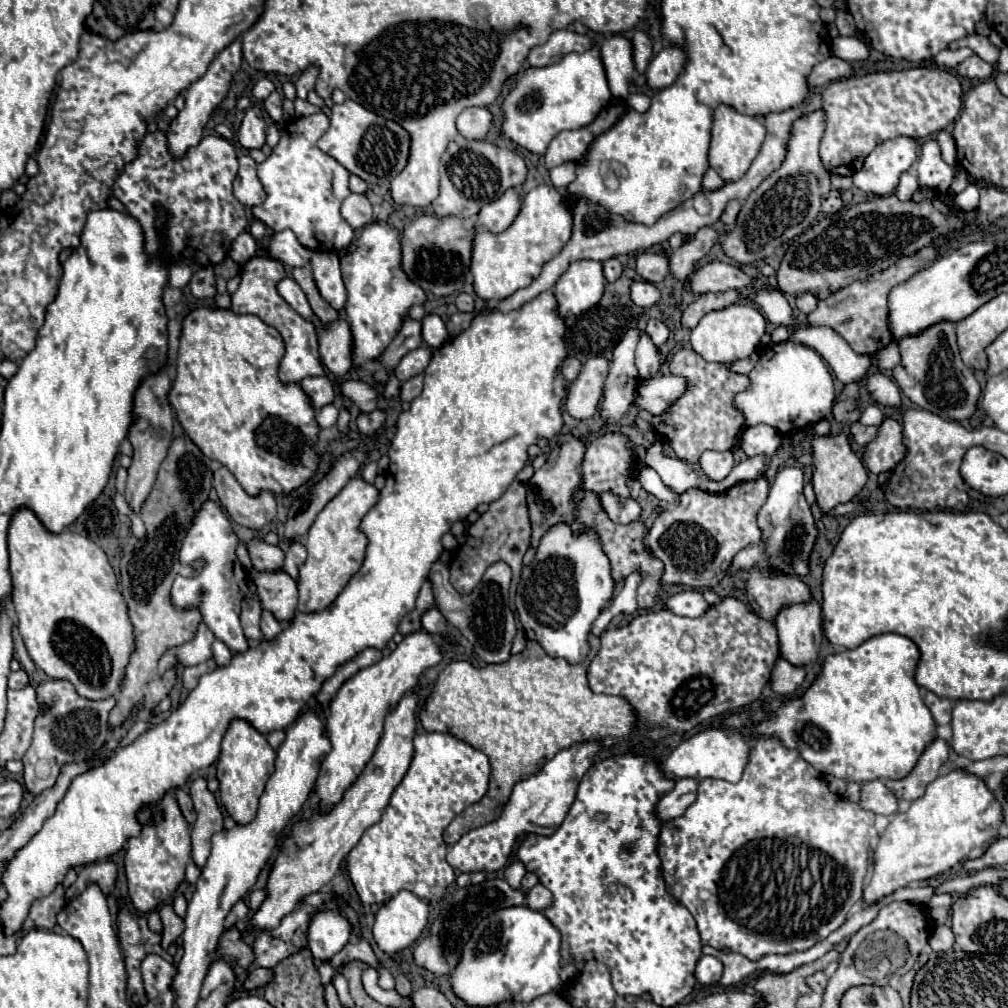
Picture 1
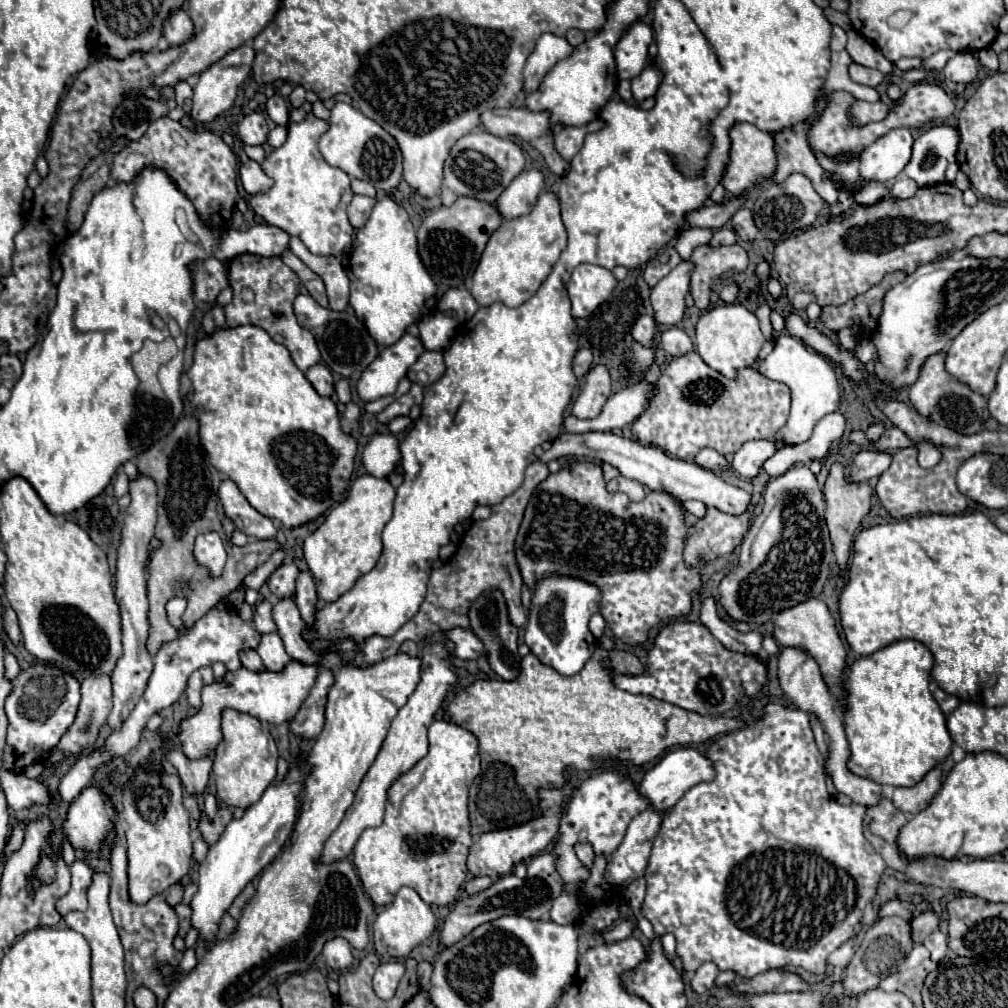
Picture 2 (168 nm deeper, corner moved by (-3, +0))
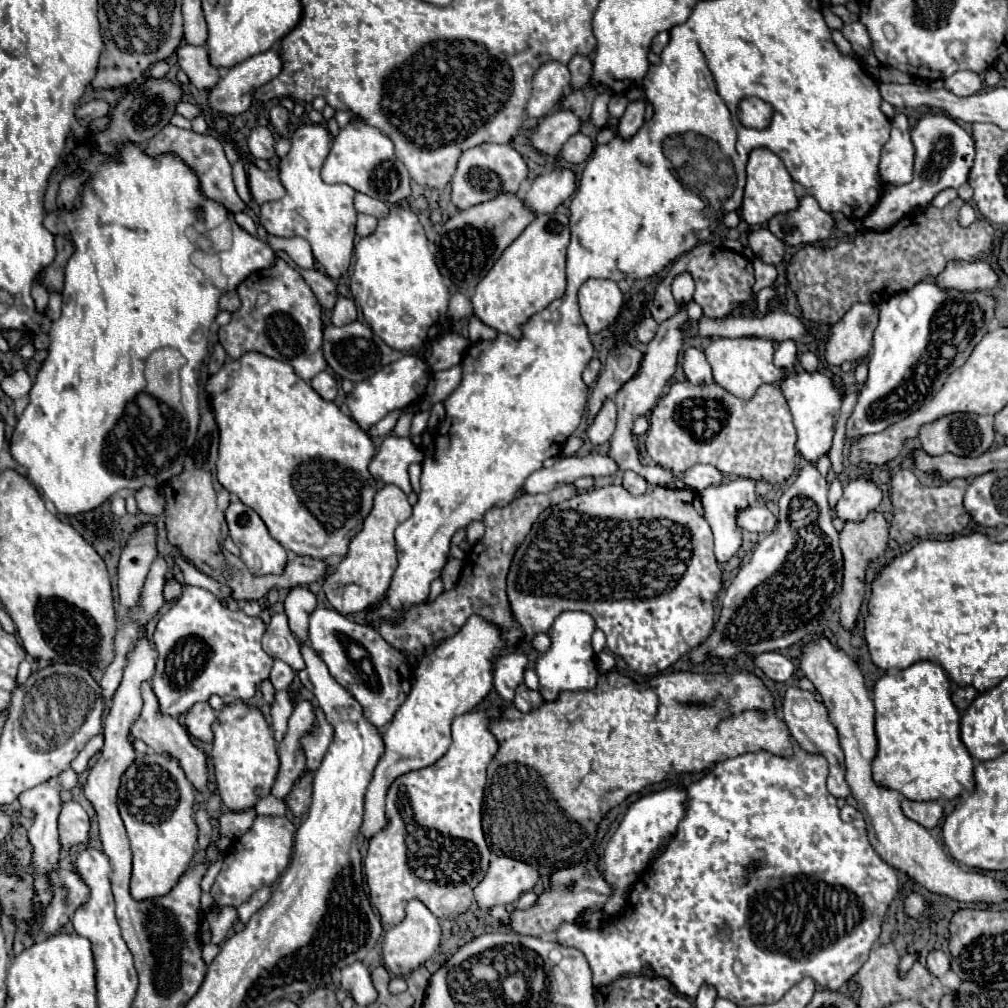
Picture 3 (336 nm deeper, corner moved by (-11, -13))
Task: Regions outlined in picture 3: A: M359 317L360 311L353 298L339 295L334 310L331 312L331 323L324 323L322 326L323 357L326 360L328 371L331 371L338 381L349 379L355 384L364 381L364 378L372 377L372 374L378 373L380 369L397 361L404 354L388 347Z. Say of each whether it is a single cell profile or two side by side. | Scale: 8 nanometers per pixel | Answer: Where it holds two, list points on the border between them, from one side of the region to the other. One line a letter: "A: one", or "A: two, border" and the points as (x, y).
A: two, border (358, 319), (340, 326), (331, 323)

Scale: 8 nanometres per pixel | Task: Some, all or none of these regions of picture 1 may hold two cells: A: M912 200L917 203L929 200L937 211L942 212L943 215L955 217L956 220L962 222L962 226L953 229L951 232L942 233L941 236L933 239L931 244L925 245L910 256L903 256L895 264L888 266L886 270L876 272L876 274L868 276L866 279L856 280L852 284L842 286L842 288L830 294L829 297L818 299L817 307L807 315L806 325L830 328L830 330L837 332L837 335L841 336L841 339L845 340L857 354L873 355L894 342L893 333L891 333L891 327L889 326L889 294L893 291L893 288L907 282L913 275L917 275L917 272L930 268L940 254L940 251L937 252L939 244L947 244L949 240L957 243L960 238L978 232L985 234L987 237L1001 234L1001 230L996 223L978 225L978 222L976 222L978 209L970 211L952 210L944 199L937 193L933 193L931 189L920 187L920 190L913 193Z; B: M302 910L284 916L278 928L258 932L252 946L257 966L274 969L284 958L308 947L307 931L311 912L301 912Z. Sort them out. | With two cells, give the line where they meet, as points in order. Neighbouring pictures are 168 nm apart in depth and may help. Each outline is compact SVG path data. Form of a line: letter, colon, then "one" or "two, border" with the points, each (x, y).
A: one
B: one

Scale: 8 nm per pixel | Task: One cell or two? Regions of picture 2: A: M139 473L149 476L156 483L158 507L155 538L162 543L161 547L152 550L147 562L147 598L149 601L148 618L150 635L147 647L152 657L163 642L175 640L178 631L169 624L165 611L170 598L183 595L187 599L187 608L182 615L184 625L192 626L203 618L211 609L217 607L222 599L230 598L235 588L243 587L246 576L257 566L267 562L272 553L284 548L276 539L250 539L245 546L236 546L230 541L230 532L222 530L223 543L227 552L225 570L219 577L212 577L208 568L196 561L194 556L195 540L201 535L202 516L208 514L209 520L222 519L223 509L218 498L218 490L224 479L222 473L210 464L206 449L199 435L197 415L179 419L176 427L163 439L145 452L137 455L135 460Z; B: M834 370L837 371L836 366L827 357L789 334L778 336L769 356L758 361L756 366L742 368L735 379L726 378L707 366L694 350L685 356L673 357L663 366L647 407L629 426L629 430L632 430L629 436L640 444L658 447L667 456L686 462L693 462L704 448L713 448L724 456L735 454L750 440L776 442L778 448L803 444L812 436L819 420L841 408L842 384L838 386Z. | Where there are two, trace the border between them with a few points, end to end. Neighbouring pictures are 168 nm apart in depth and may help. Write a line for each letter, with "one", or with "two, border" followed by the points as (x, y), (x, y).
A: one
B: two, border (756, 366), (761, 373), (781, 381), (789, 390), (788, 417), (776, 433), (776, 441)

